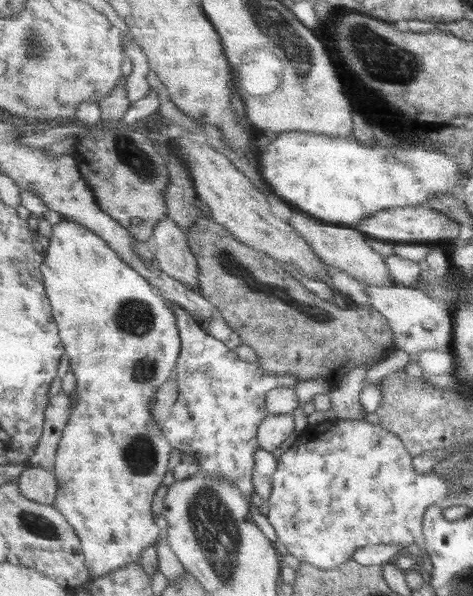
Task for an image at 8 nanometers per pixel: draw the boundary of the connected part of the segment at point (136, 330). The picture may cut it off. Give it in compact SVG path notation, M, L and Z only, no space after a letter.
M68 219L54 227L52 246L48 251L48 258L43 269L45 269L44 276L48 286L48 296L52 300L60 334L63 336L66 352L70 358L71 368L69 370L78 377L79 394L77 409L72 413L70 425L65 428L58 451L56 474L59 478L60 491L54 507L67 517L67 521L75 527L77 535L80 535L86 553L85 557L87 557L87 567L91 569L91 573L95 577L105 576L139 562L142 559L143 551L155 546L158 539L163 537L161 527L156 521L155 513L153 513L153 501L155 501L157 491L165 483L167 471L169 471L169 461L173 455L173 444L165 435L163 425L156 420L153 404L159 390L167 381L176 377L184 343L178 327L178 315L176 311L173 311L168 300L132 264L127 263L103 236L85 227L82 223Z

